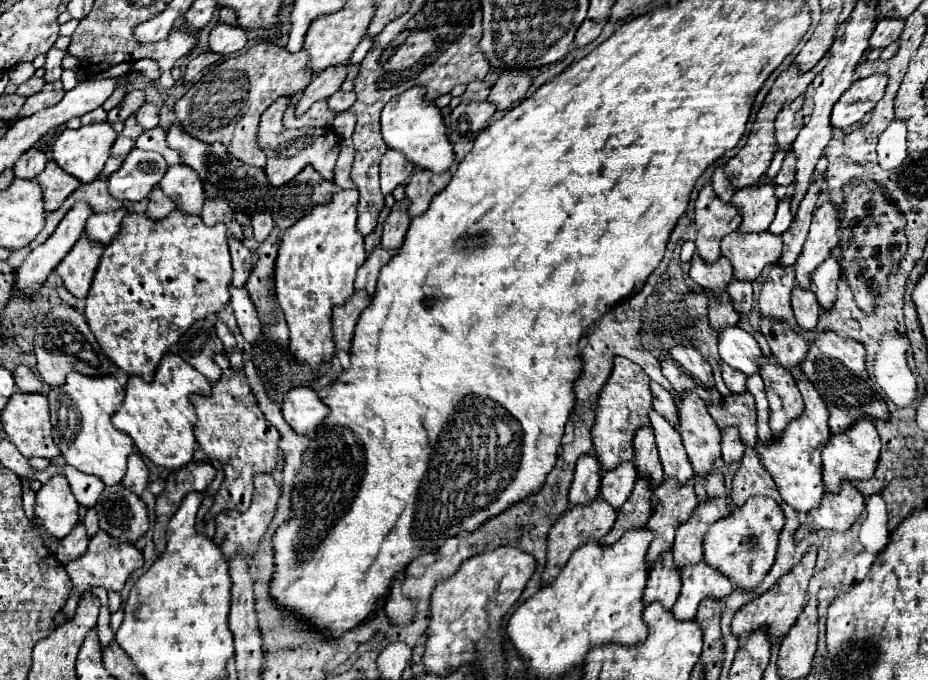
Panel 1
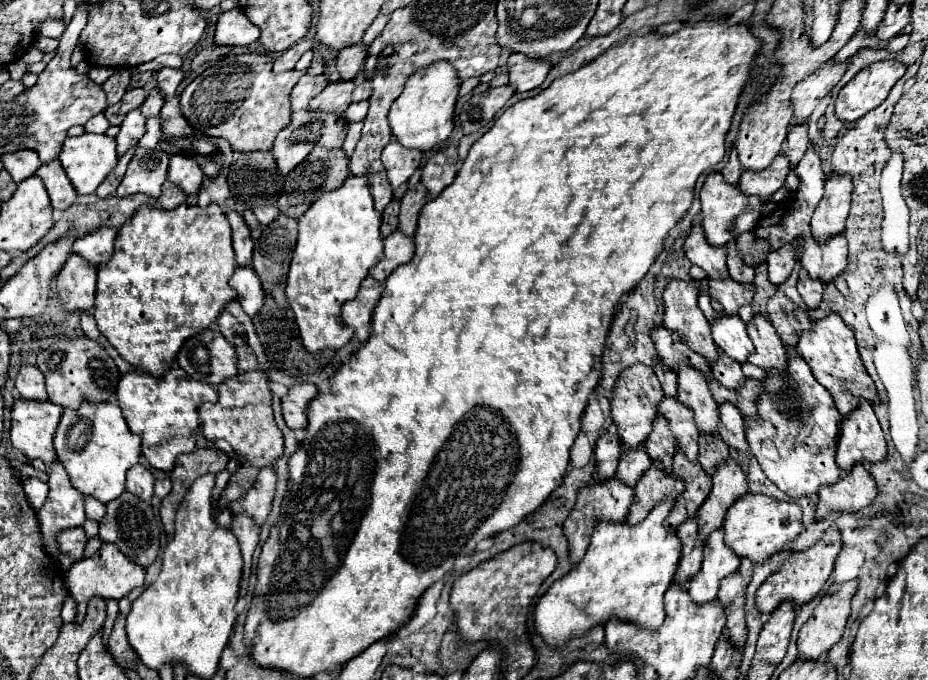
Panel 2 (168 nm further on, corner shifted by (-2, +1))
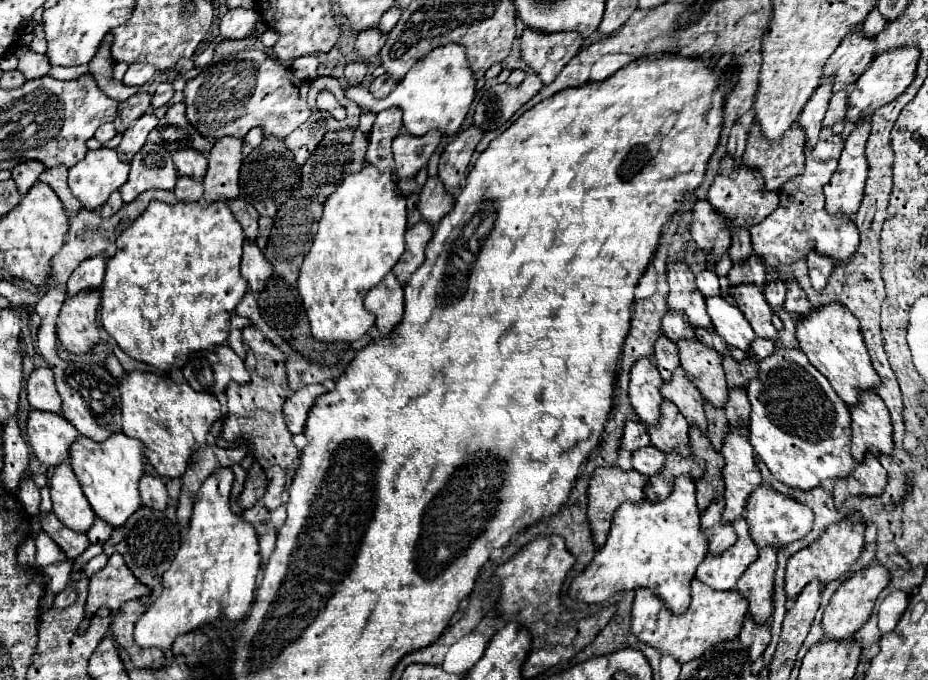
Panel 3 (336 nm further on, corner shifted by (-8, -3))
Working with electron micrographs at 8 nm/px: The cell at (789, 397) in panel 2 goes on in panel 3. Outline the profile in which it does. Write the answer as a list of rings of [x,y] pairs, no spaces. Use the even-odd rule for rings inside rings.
[[[777,348],[775,354],[759,362],[759,376],[747,386],[751,402],[749,420],[749,442],[759,458],[767,464],[771,474],[789,488],[813,490],[825,480],[845,478],[855,470],[855,462],[849,454],[851,430],[849,430],[849,408],[835,396],[835,390],[827,380],[807,364],[807,356],[801,350]]]

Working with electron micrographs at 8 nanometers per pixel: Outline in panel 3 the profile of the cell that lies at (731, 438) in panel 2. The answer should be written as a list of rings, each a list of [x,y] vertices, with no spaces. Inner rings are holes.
[[[743,388],[729,392],[725,416],[727,416],[731,428],[747,428],[749,426],[749,410],[751,410],[751,406],[749,406],[749,400],[747,400],[747,392]]]

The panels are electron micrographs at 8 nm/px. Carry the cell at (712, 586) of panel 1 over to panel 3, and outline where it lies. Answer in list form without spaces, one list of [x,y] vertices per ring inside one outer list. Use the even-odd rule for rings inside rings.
[[[739,518],[731,526],[735,528],[737,542],[723,556],[707,556],[695,572],[695,578],[713,590],[733,590],[747,566],[757,560],[759,550],[749,538],[745,520]]]

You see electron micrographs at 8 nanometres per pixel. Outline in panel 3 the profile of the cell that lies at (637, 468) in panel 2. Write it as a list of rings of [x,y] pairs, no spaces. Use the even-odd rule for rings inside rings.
[[[645,446],[633,452],[633,468],[647,478],[659,474],[663,462],[665,462],[665,454],[659,452],[655,446]]]

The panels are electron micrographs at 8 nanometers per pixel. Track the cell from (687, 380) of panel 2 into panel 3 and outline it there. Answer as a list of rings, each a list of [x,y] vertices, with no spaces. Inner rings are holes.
[[[699,340],[677,344],[677,348],[681,368],[685,370],[693,386],[701,392],[705,402],[709,402],[713,408],[723,408],[727,404],[729,390],[721,368],[721,356]]]

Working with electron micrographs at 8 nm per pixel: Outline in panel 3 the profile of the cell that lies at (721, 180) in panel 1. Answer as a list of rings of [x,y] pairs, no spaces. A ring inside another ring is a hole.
[[[737,122],[735,126],[733,126],[733,130],[731,130],[731,136],[729,136],[729,144],[727,144],[727,152],[729,152],[729,156],[735,160],[735,162],[739,162],[741,158],[743,158],[743,152],[745,152],[745,148],[747,148],[747,130],[743,130],[741,128],[741,124]]]

